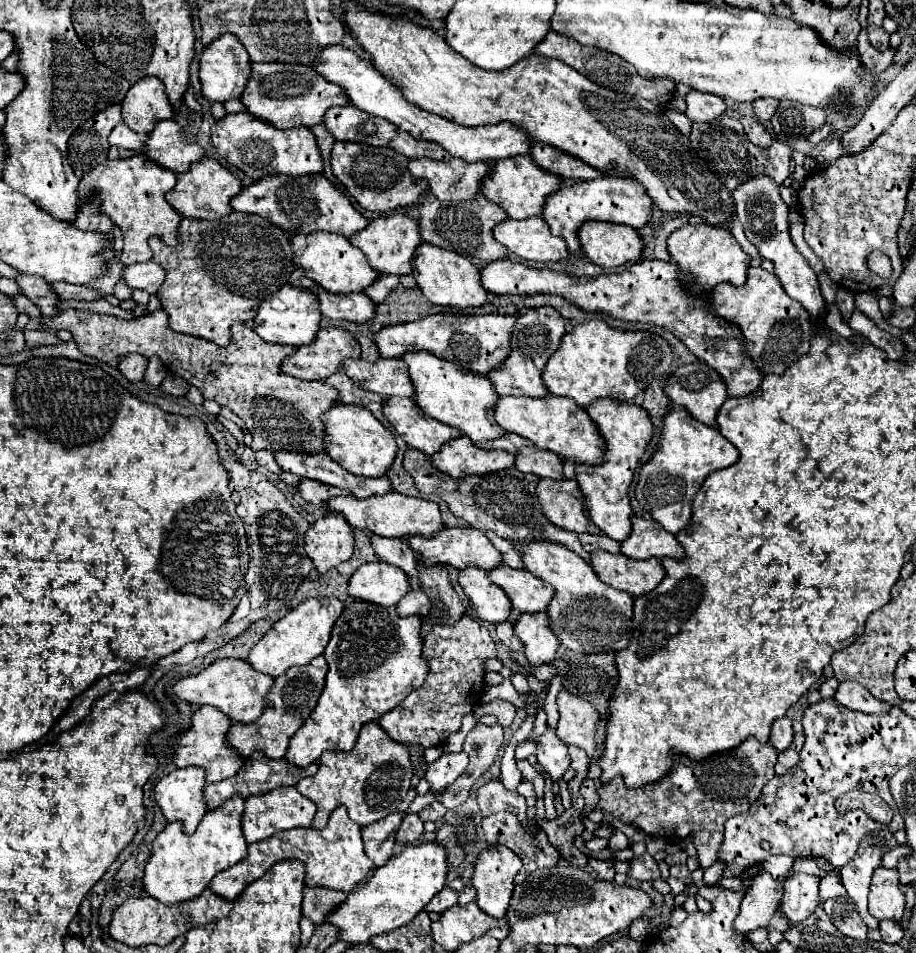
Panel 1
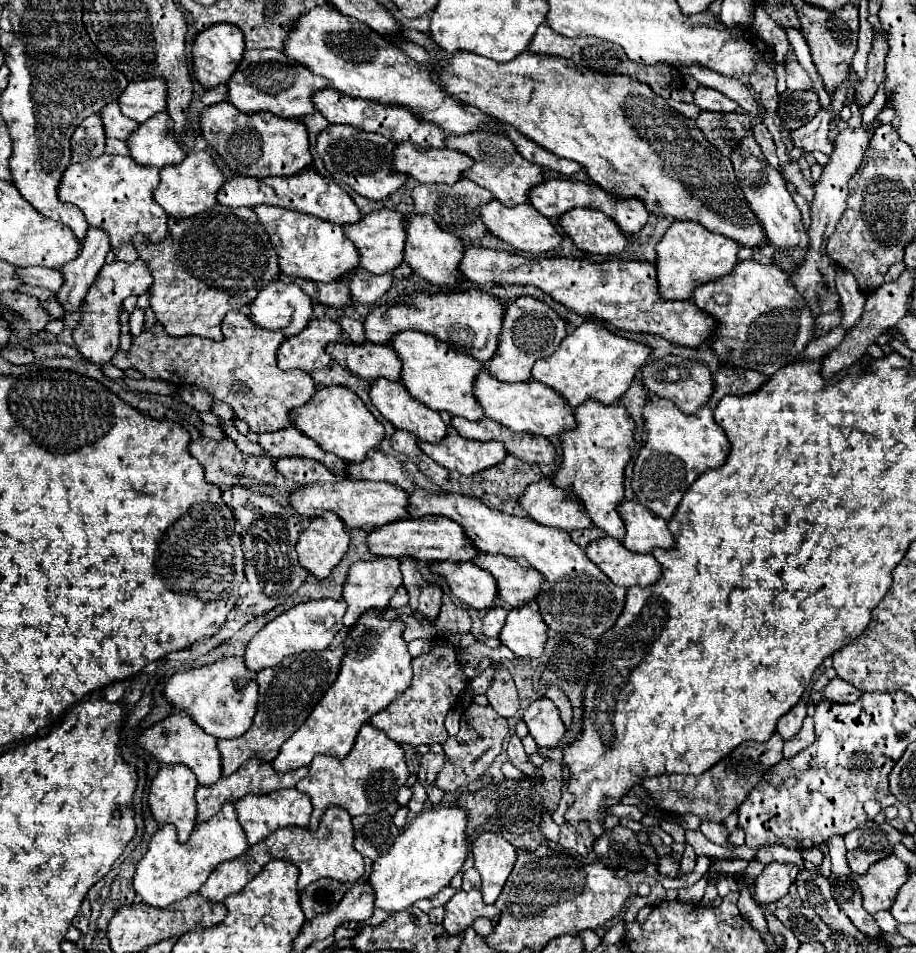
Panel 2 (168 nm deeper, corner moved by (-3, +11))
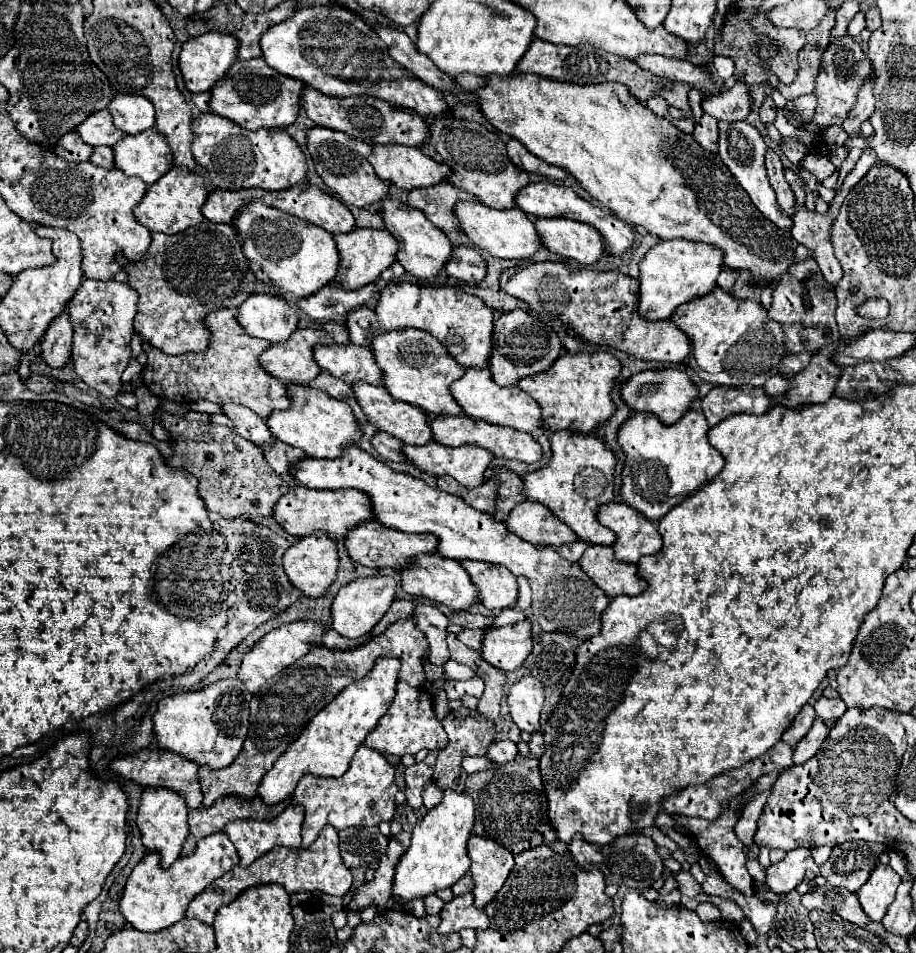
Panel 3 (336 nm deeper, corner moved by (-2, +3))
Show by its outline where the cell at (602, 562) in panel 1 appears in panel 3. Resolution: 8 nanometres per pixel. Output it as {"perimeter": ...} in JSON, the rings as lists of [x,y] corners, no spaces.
{"perimeter":[[[590,545],[578,565],[608,597],[640,595],[646,589],[636,565],[618,561],[610,547]]]}

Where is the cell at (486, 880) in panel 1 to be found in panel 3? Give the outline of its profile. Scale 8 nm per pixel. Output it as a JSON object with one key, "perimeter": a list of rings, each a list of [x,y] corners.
{"perimeter":[[[472,835],[468,839],[468,855],[472,859],[470,871],[476,885],[474,905],[478,909],[484,909],[510,875],[514,867],[514,855],[496,841],[478,835]]]}

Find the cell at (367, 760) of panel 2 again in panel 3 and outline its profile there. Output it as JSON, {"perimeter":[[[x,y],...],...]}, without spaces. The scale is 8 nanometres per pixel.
{"perimeter":[[[360,745],[350,769],[338,779],[326,779],[316,775],[304,775],[294,791],[292,803],[304,805],[306,819],[302,825],[302,847],[310,847],[324,825],[332,825],[334,829],[358,827],[358,825],[378,825],[382,821],[390,821],[396,811],[394,797],[398,793],[394,781],[394,767],[386,761],[382,753],[370,749],[368,745]]]}

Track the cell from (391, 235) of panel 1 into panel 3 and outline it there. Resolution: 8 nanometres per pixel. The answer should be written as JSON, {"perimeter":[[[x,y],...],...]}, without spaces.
{"perimeter":[[[354,229],[350,233],[338,233],[334,235],[334,241],[340,249],[342,265],[338,271],[336,281],[340,281],[346,289],[360,289],[364,285],[370,285],[380,277],[384,269],[388,269],[392,263],[396,263],[396,251],[398,251],[398,241],[390,237],[388,231],[378,231],[378,229]]]}

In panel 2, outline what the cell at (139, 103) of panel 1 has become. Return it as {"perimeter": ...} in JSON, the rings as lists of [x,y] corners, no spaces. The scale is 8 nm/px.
{"perimeter":[[[157,77],[131,81],[119,97],[121,113],[137,123],[145,123],[155,113],[165,111],[165,105],[165,81]]]}

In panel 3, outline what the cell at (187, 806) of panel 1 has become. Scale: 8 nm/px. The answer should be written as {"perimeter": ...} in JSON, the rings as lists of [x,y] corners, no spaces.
{"perimeter":[[[146,787],[142,793],[142,801],[138,807],[136,823],[142,833],[142,843],[150,851],[158,851],[162,855],[162,867],[170,867],[182,849],[182,843],[188,837],[188,805],[180,793],[162,787]]]}

